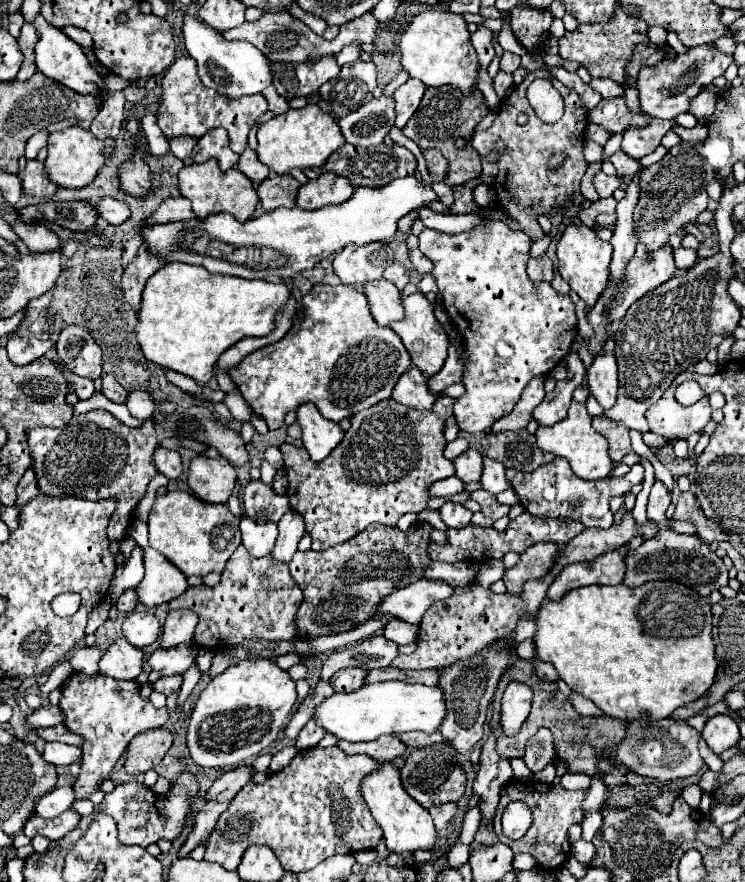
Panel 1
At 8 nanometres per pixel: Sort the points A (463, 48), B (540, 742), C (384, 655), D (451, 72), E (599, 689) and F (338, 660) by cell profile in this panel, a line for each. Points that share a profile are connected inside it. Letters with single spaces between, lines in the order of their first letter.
A D
B
C F
E

